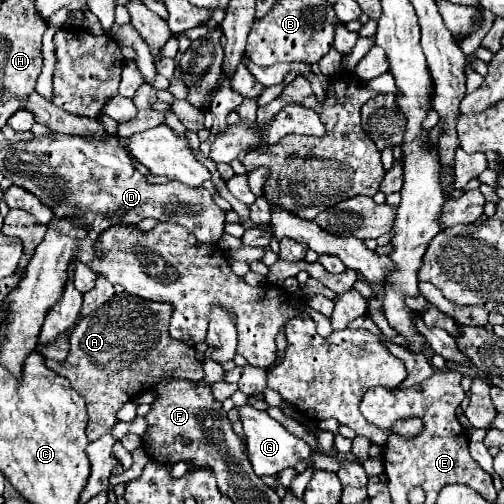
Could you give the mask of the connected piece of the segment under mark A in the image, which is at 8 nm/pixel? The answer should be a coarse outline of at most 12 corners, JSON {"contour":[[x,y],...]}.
{"contour":[[111,300],[77,322],[65,364],[87,438],[159,380],[205,378],[169,336],[171,304]]}

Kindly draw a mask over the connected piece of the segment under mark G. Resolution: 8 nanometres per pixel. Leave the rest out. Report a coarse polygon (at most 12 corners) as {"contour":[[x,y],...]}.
{"contour":[[239,406],[257,476],[311,454],[267,412]]}

